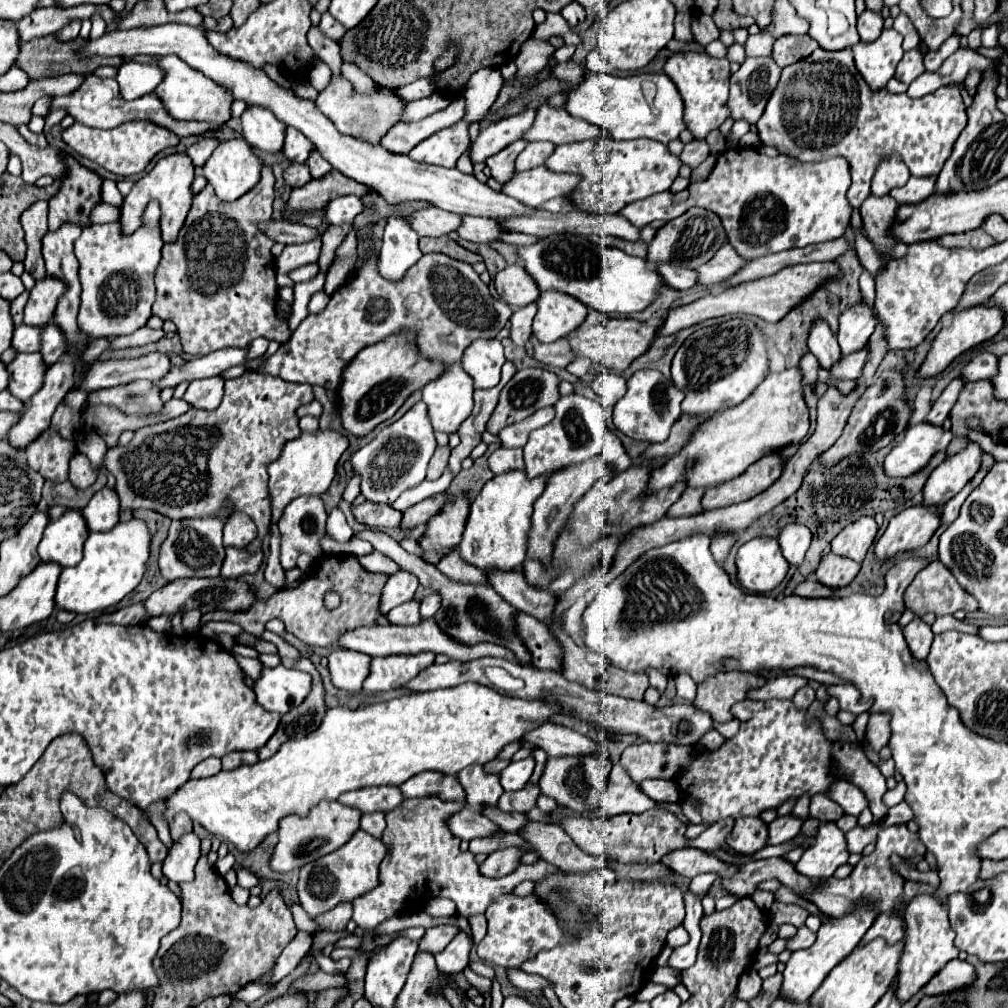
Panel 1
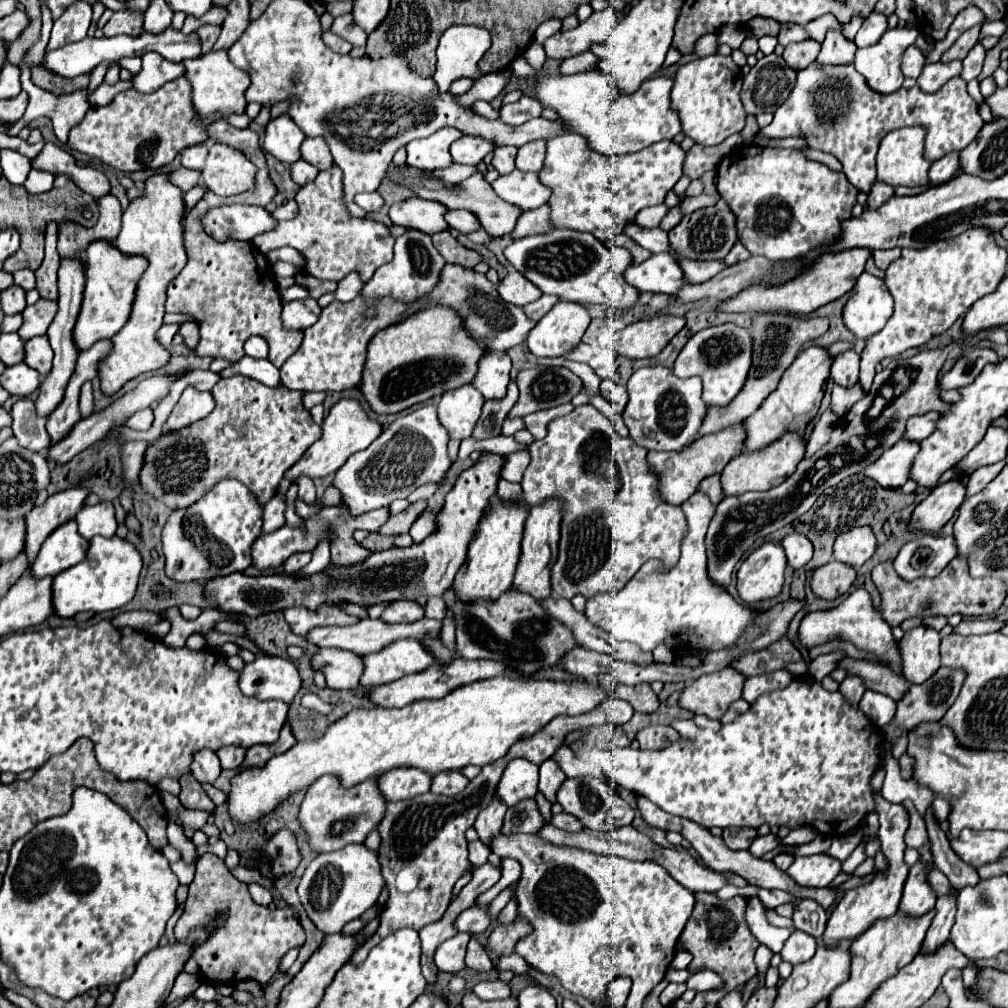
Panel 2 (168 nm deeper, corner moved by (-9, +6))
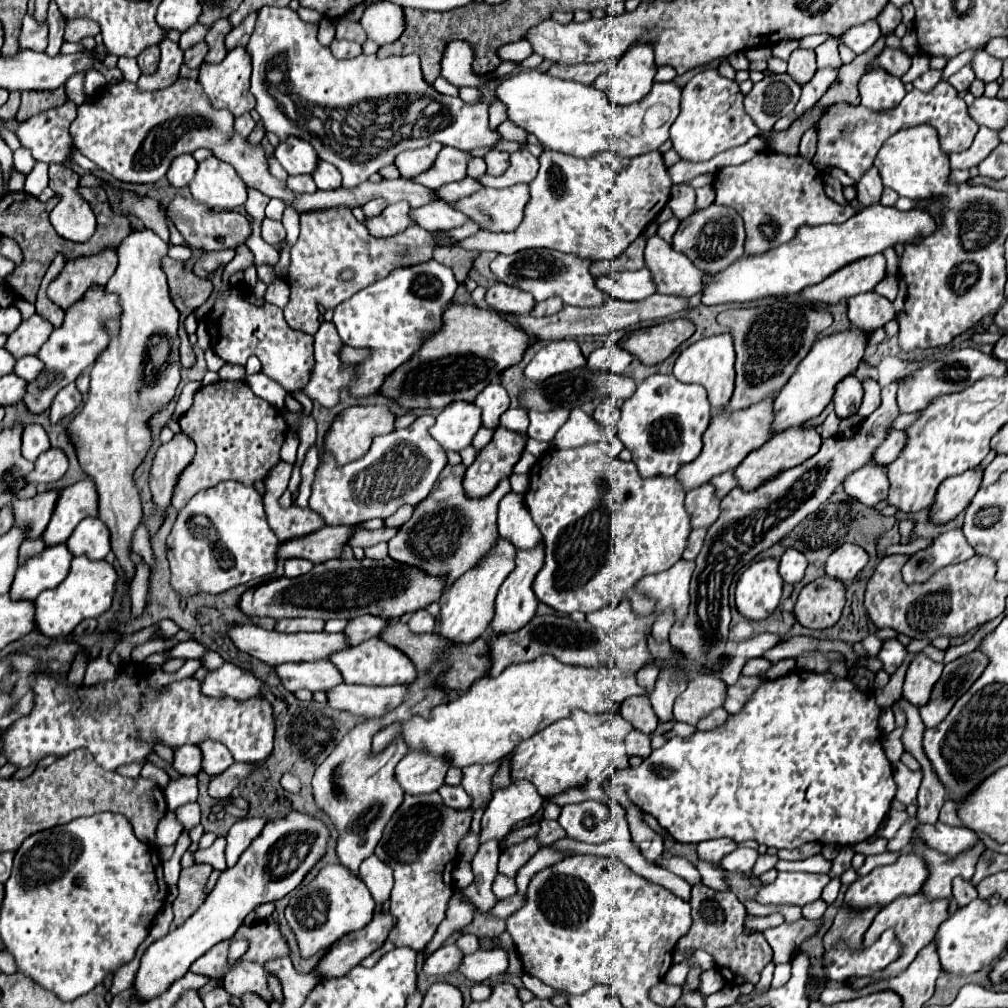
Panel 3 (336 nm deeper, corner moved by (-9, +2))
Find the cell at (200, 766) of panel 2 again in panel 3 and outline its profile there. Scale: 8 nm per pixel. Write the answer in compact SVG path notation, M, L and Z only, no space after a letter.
M182 745L174 747L174 761L172 767L182 775L198 775L200 773L202 755L196 745Z

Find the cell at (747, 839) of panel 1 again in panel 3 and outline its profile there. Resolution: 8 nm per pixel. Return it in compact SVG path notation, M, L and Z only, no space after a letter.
M712 839L712 841L702 841L696 845L696 853L698 859L702 861L712 861L712 863L720 863L720 859L724 855L728 855L730 851L734 851L738 845L732 839Z

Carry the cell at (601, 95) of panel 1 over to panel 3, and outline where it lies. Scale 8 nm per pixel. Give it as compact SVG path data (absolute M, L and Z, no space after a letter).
M536 69L506 77L496 87L496 99L506 105L508 119L514 125L532 133L546 149L554 149L554 151L568 153L574 157L584 157L584 159L606 149L612 149L622 157L638 157L642 153L650 153L658 149L664 141L668 141L668 129L680 113L680 97L682 97L682 89L676 83L654 83L652 91L642 101L626 107L616 107L610 103L610 99L606 99L606 93L594 89L592 85L580 85L574 81L556 79Z

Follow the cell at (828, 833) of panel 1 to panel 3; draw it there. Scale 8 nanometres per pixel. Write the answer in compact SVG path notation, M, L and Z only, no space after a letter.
M778 873L778 877L762 885L756 893L760 905L808 905L816 901L830 881L828 875L816 873Z

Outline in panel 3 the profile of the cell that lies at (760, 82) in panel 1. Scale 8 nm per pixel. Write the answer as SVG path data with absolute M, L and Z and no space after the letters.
M766 75L762 81L754 83L754 89L744 97L744 111L752 117L760 131L772 131L774 123L790 115L794 103L798 103L800 85L784 75Z

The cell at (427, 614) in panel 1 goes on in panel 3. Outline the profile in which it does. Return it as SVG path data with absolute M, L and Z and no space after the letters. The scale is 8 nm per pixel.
M420 609L410 617L408 627L412 633L432 633L434 631L434 617L430 613L426 613L424 609Z

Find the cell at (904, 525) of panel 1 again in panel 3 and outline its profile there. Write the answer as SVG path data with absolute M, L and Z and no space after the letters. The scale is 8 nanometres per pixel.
M978 465L962 475L944 479L944 483L938 487L936 501L930 509L932 521L936 525L954 519L958 513L962 513L970 505L972 497L976 495L982 483L982 473L984 473L984 467Z

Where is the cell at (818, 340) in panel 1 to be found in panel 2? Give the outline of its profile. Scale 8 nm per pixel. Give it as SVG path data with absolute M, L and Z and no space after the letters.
M854 349L838 353L832 359L832 369L830 369L832 381L844 387L854 385L858 381L858 363L860 363L860 355Z

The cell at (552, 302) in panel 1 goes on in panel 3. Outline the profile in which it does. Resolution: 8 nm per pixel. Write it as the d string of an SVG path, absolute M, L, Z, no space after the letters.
M552 341L542 347L524 369L524 379L540 383L552 375L578 369L586 363L576 341Z

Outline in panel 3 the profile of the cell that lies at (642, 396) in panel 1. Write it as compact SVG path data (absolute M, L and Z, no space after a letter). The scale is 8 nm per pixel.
M650 375L636 393L622 403L618 421L618 437L632 453L632 461L640 475L646 477L674 477L678 469L694 461L702 451L702 433L710 423L710 403L706 389L686 385L674 375Z

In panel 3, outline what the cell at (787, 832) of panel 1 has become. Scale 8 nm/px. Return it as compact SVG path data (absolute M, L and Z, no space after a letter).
M738 847L720 861L720 867L730 873L748 873L752 869L752 865L756 863L756 859L758 859L758 851Z

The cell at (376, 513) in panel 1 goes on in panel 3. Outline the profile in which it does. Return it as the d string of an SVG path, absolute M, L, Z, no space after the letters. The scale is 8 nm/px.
M322 527L314 535L306 535L306 539L298 539L296 543L284 543L278 549L280 559L302 557L312 563L322 563L332 557L338 557L346 539L352 535L352 527Z

